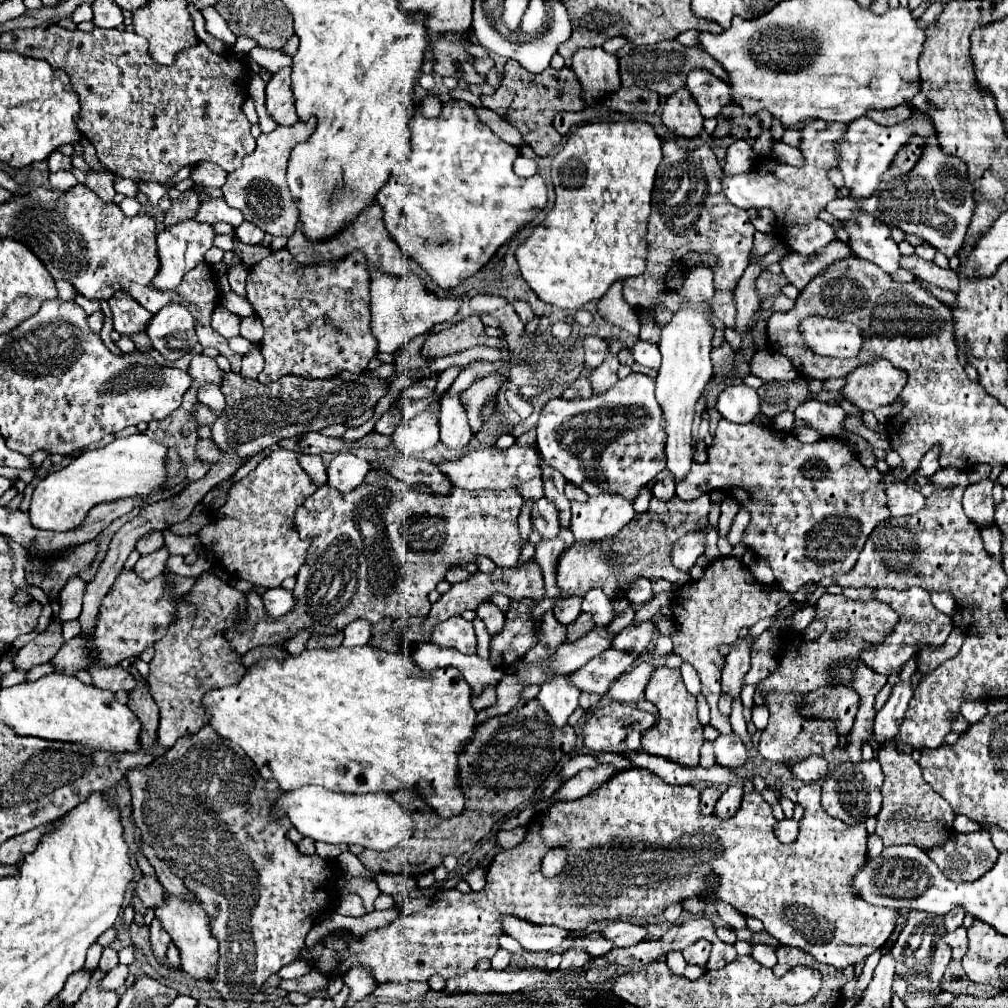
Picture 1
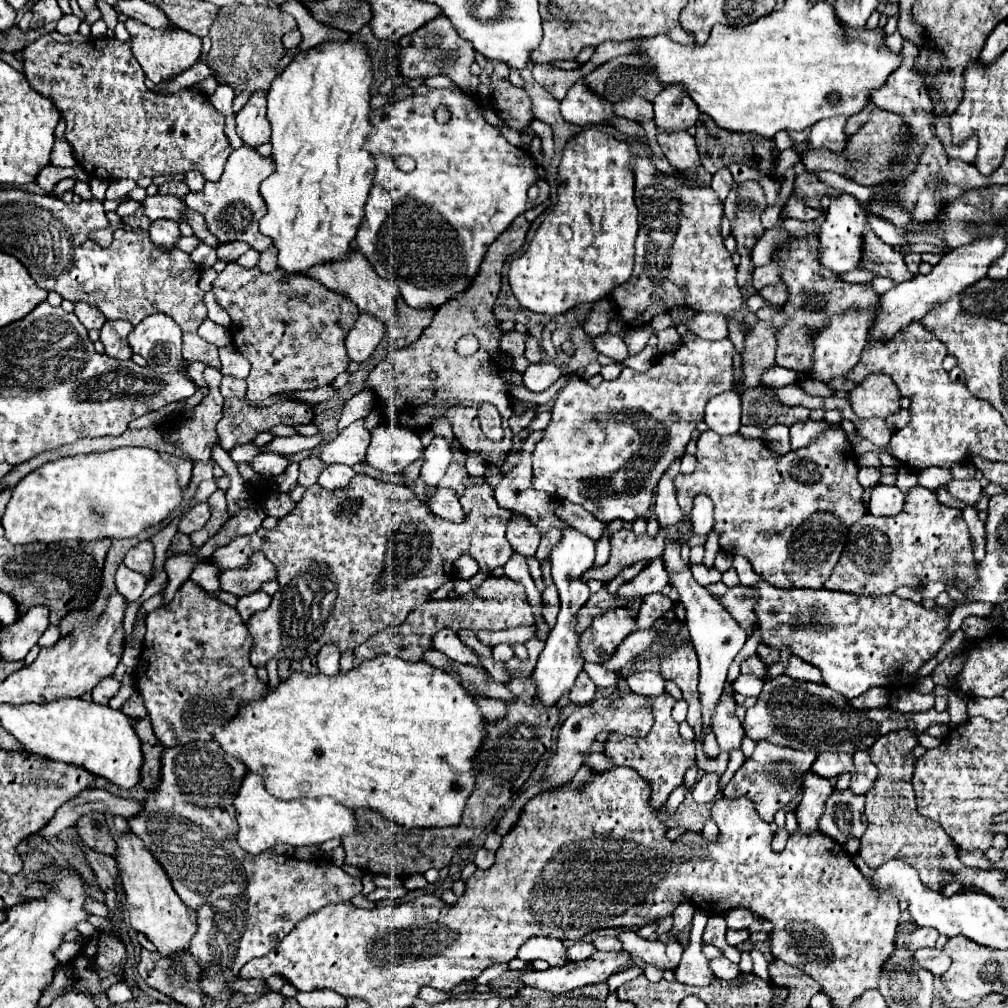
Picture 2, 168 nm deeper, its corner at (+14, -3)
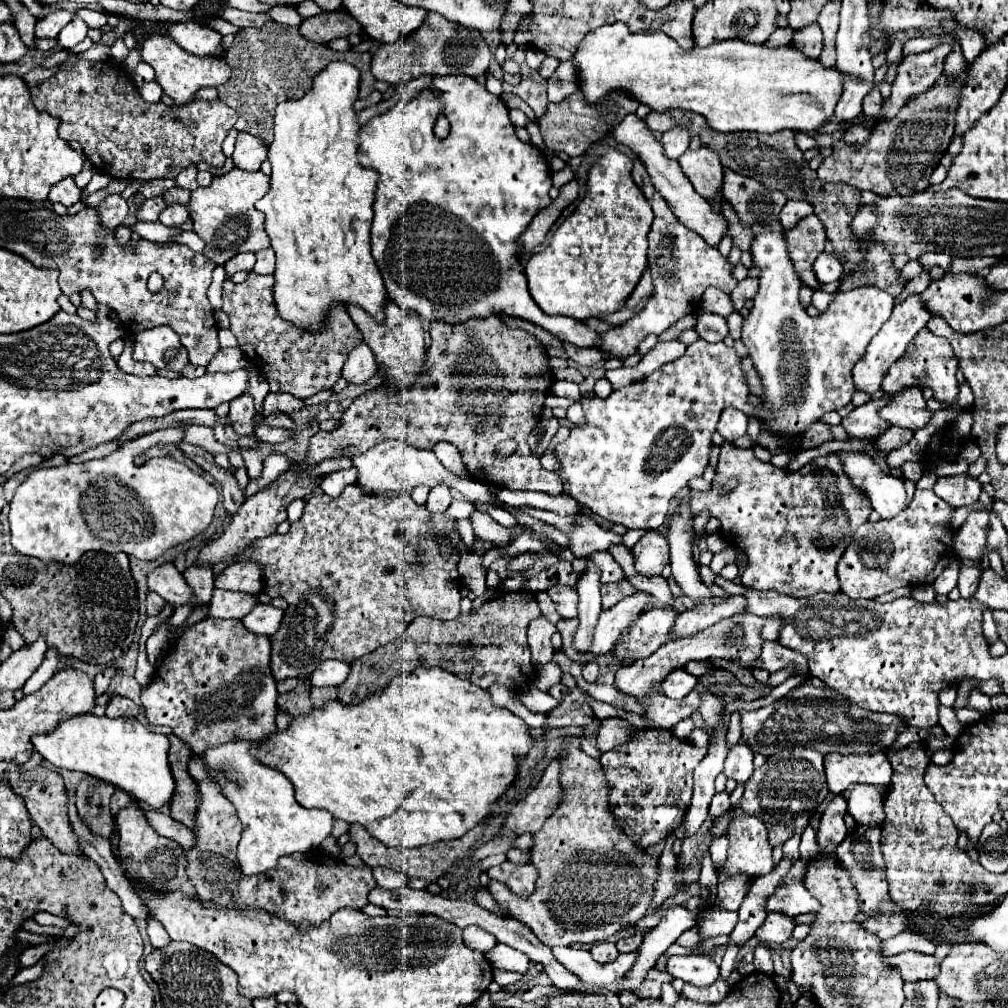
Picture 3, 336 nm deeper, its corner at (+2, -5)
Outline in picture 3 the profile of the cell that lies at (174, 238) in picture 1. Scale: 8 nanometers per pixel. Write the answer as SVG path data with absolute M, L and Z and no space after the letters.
M172 204L172 206L166 206L158 218L164 226L178 226L182 222L188 220L188 212L182 204Z

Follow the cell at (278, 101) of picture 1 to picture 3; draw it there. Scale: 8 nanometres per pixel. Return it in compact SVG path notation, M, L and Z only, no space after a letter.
M240 132L236 138L236 148L232 154L234 168L256 172L260 170L260 164L266 160L266 146L258 142L258 138L252 138L248 132Z

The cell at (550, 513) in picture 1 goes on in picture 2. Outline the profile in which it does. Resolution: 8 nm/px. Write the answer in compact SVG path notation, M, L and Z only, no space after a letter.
M512 514L512 518L508 520L506 538L512 544L512 548L522 556L534 556L540 544L538 528L532 526L526 516L520 514Z

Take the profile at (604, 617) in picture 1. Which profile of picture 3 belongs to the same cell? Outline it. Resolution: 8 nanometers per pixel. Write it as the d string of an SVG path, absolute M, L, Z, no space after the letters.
M588 562L588 570L576 584L576 592L580 596L578 604L578 618L580 628L576 632L574 646L578 652L588 652L588 642L592 640L592 626L600 614L600 574L592 562Z

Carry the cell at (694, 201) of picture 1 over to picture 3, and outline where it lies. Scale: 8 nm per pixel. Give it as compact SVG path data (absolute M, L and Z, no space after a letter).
M638 158L634 160L632 176L634 176L634 182L642 186L642 190L654 210L654 216L656 216L652 230L648 234L648 242L650 242L648 266L652 270L656 294L650 298L648 306L640 314L636 314L636 318L630 318L628 322L616 326L614 330L600 334L598 348L614 358L620 358L620 360L632 356L646 336L650 336L650 334L658 336L660 332L670 328L674 322L678 322L682 316L692 314L698 308L700 298L708 286L716 286L724 292L728 292L728 290L732 290L732 286L736 286L736 280L732 278L732 264L728 264L728 258L720 256L718 248L708 246L704 242L704 238L700 238L698 234L692 234L692 230L688 230L688 228L680 226L680 222L676 222L676 216L672 214L672 210L668 210L664 198L650 182L648 172Z

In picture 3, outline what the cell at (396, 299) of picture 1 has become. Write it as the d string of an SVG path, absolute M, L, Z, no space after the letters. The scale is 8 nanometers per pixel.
M364 342L360 346L356 346L356 350L352 350L352 354L348 356L344 370L342 370L342 378L348 384L364 384L368 382L374 374L378 372L376 360L372 358L372 352L368 350L368 346L364 346Z

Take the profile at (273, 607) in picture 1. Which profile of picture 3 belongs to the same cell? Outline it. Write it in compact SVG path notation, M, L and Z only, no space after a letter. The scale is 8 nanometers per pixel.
M256 604L244 618L242 624L254 632L254 634L264 634L264 636L272 636L278 632L280 624L282 624L282 616L284 612L270 606L270 604Z

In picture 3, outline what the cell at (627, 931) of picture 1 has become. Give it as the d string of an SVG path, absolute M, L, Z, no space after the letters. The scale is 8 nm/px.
M690 954L690 956L672 956L668 960L666 970L692 986L704 988L718 980L718 964L702 954Z

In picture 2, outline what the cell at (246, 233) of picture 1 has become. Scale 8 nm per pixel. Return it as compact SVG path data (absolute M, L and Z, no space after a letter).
M226 242L226 244L220 244L220 246L218 246L218 258L224 260L224 262L234 262L234 260L238 260L248 248L250 248L250 244L244 244L244 242Z

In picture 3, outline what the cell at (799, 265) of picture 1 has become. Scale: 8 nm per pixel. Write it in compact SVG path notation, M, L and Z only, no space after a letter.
M746 278L738 282L738 286L728 294L734 304L734 310L740 310L744 306L744 300L750 300L756 294L756 286L758 286L758 278Z

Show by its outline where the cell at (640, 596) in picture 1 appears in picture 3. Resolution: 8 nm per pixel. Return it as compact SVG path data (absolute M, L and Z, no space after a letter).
M650 530L634 544L632 556L634 566L640 574L656 576L668 564L668 542L660 532Z

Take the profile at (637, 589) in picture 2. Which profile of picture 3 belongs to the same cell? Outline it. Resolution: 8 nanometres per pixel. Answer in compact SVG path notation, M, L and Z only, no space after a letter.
M640 592L634 594L632 598L624 598L624 602L618 602L616 606L602 610L598 616L598 622L594 626L594 634L592 634L592 644L590 644L590 652L596 656L602 656L606 652L610 652L610 648L616 644L616 640L620 638L622 630L638 618L640 612L646 610L646 604L652 600L650 594Z

